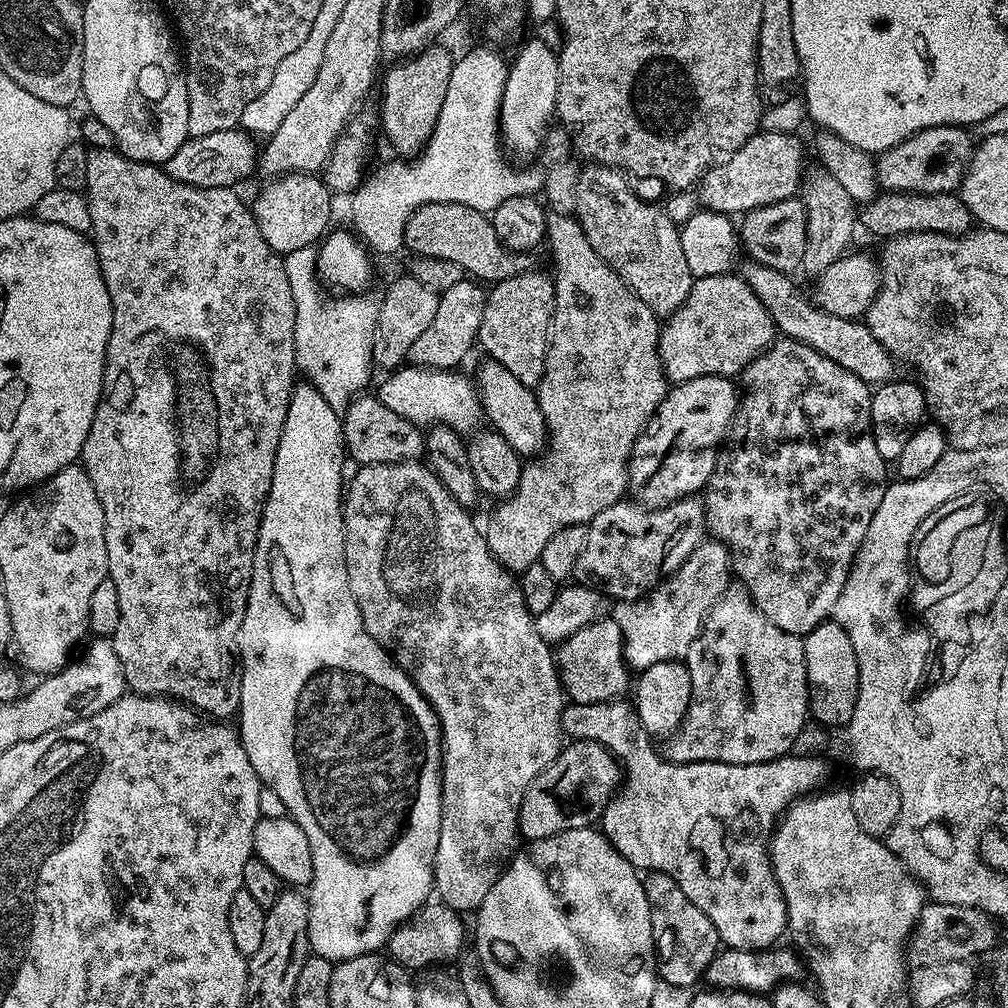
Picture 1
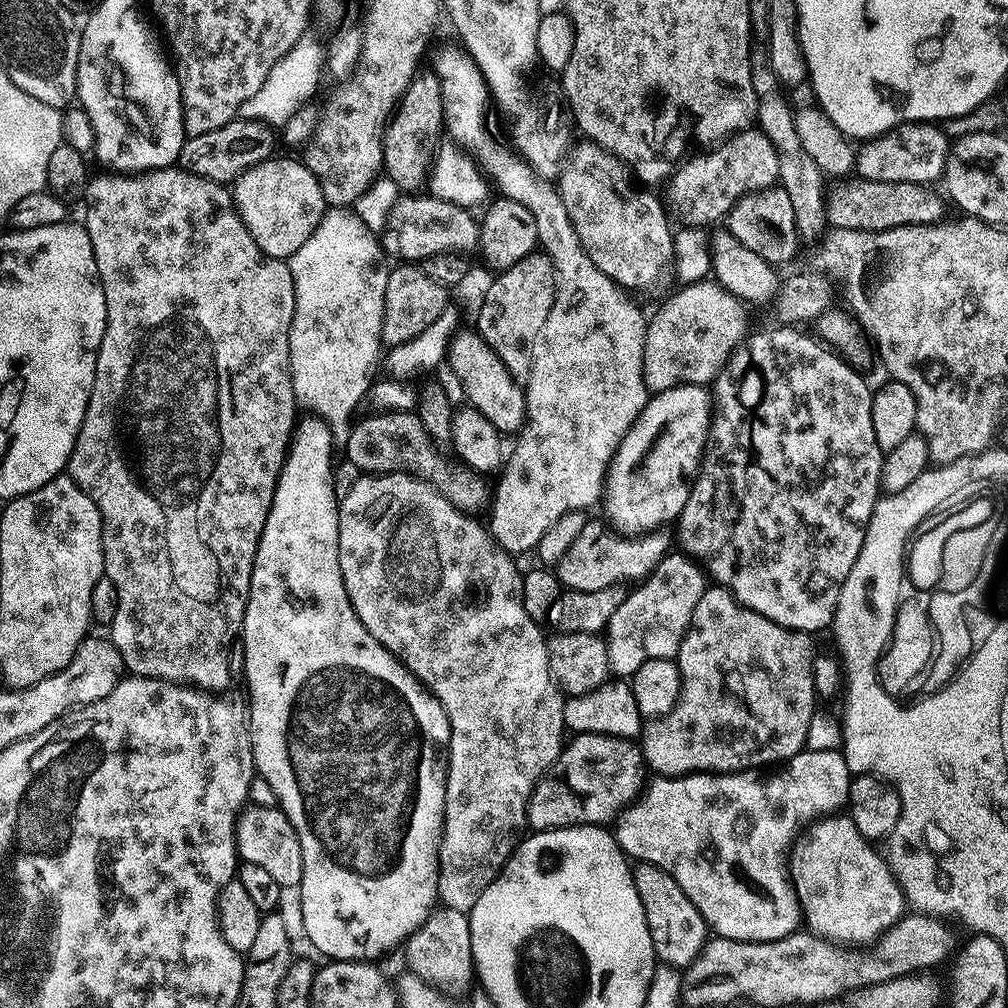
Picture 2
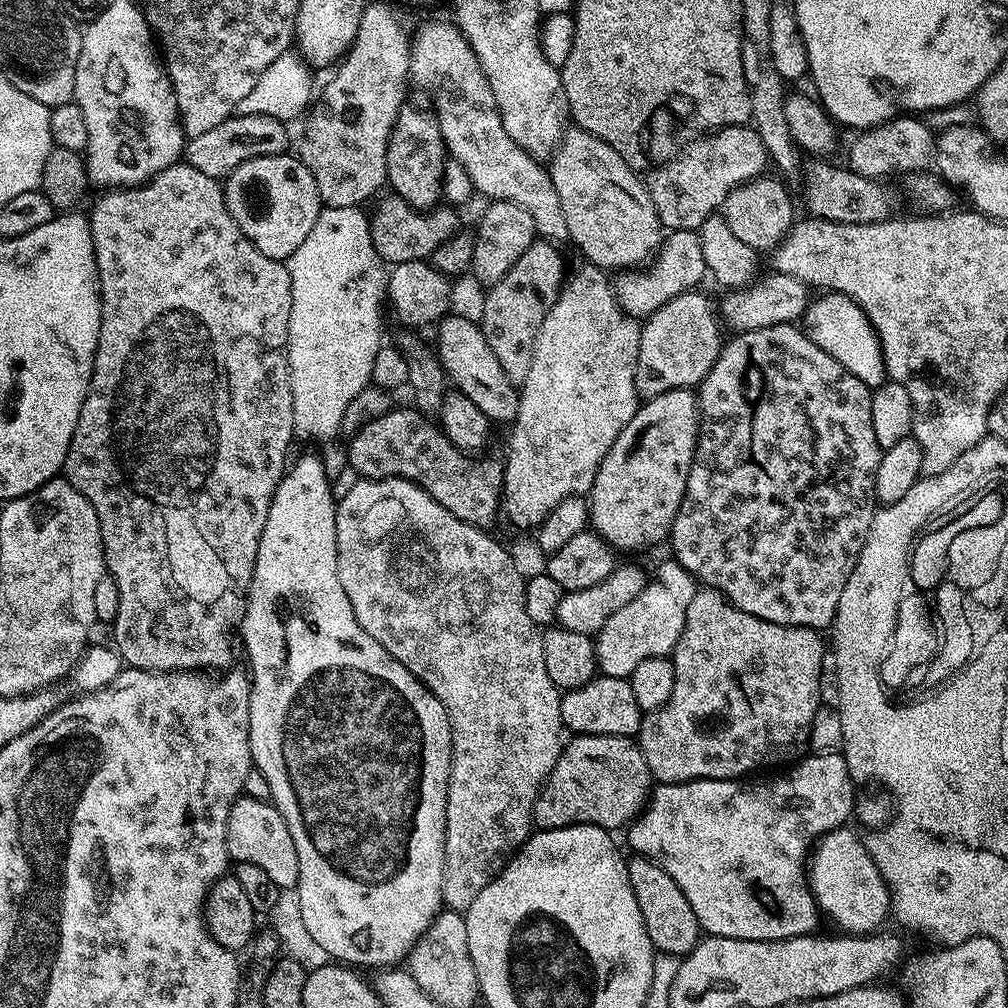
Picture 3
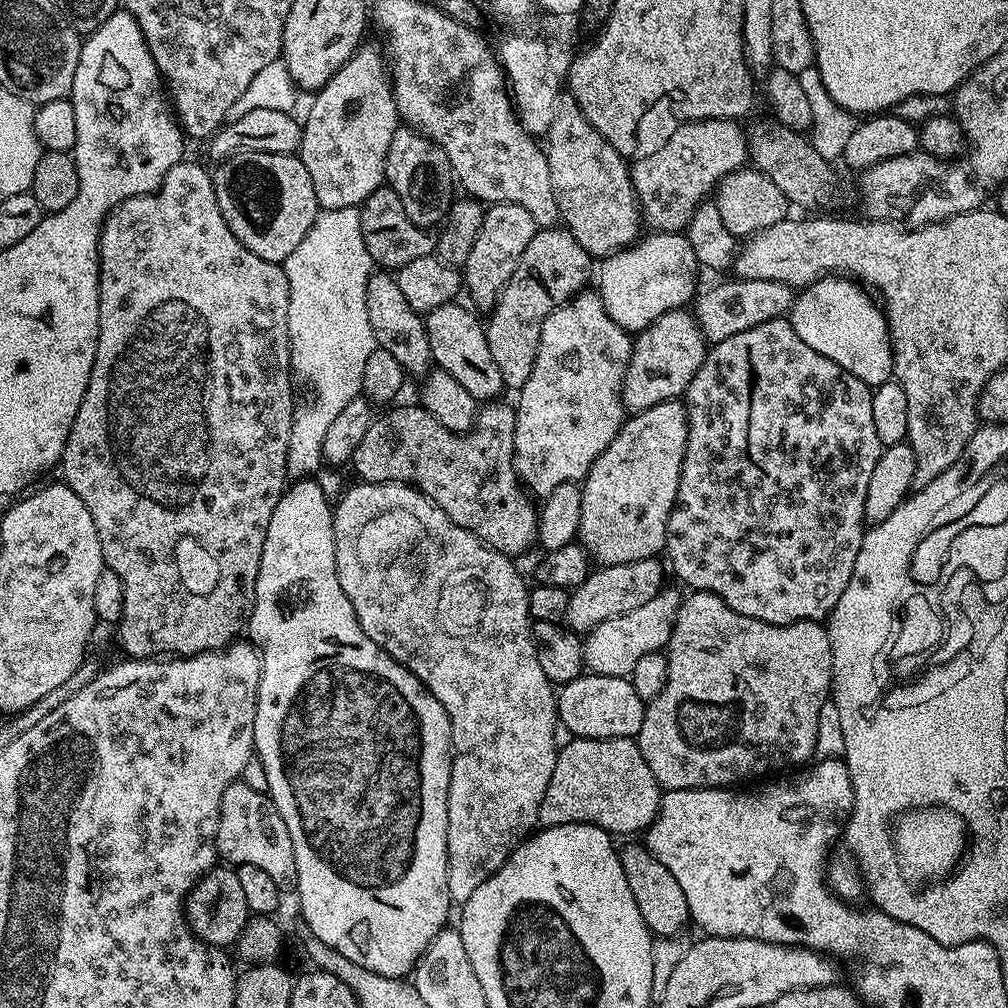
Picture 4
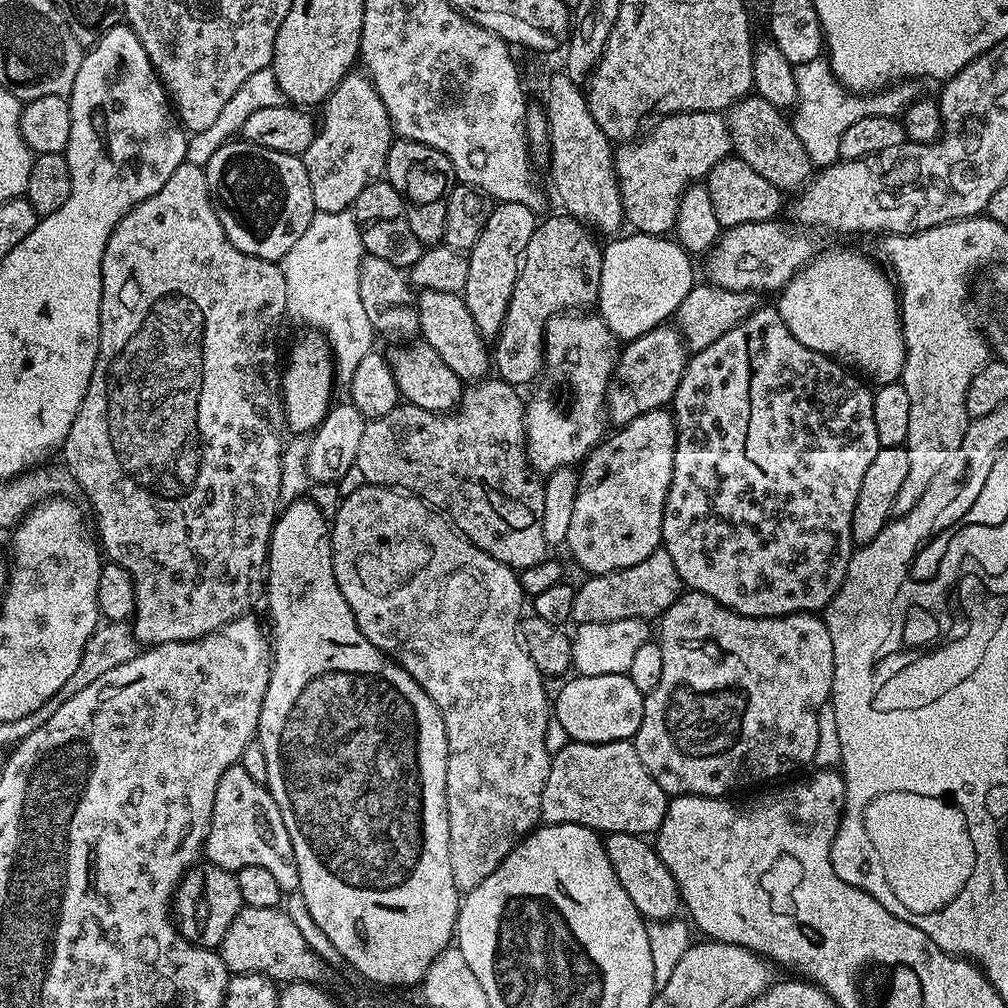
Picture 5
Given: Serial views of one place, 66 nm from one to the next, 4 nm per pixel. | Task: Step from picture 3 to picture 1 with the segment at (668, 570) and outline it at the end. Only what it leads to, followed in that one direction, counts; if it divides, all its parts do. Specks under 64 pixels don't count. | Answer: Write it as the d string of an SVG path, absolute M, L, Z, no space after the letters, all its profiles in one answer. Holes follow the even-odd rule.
M708 538L694 549L690 558L682 562L682 566L638 600L625 603L624 608L618 613L622 638L624 639L624 660L629 669L643 670L646 666L654 666L654 662L666 662L667 660L683 661L688 655L694 638L698 638L700 627L708 617L708 611L715 606L718 598L728 589L730 577L733 575L734 565L732 553L729 552L727 543L715 538Z

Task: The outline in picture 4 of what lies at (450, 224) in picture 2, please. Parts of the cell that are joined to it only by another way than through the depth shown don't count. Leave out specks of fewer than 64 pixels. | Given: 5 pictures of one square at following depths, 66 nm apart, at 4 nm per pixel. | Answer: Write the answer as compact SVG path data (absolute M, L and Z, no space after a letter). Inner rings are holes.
M382 186L370 194L363 204L359 205L362 238L369 248L373 265L384 270L398 270L406 266L406 262L414 262L414 258L426 258L436 250L436 236L427 228L420 228L410 222L406 210L402 210L402 202L393 188Z

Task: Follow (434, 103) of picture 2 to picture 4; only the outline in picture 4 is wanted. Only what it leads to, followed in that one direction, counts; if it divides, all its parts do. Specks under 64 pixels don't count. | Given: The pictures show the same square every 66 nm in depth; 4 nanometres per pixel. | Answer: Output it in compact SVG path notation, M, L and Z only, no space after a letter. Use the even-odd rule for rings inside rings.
M397 127L394 138L390 138L390 150L386 150L384 178L387 187L393 188L398 194L402 210L406 210L410 222L420 228L435 229L448 215L454 199L454 177L450 158L446 158L442 146L438 146L415 128Z

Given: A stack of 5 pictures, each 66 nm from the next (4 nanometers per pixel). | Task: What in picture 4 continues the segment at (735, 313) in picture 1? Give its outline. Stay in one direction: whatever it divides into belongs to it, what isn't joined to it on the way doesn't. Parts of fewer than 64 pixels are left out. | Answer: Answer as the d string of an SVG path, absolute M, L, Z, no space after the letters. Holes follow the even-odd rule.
M675 308L672 312L662 314L652 321L649 328L644 328L635 337L632 346L632 357L624 375L624 385L620 387L620 400L625 409L635 414L650 406L658 406L667 400L683 397L684 391L690 386L690 378L694 378L694 374L698 374L698 366L702 366L705 351L704 333L700 331L700 324L691 311Z

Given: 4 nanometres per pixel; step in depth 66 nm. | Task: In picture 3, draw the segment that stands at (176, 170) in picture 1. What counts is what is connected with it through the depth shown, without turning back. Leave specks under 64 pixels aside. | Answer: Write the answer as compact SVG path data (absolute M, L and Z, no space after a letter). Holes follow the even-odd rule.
M233 114L229 120L222 122L222 126L214 126L214 130L206 130L206 134L191 137L182 156L190 166L194 166L194 170L202 170L202 174L207 176L224 178L250 158L287 153L288 128L289 125L278 118L262 114Z

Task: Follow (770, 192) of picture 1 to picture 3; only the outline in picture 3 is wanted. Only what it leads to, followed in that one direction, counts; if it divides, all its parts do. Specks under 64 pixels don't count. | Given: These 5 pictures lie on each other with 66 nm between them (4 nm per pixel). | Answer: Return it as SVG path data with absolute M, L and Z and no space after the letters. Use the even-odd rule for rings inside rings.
M735 124L729 128L719 129L711 134L692 138L688 145L681 147L676 155L666 164L661 164L647 177L646 187L654 206L658 210L658 218L665 229L677 232L686 230L696 232L706 222L706 218L717 215L723 209L726 198L738 186L765 175L764 167L769 167L768 152L764 148L762 138L755 127Z

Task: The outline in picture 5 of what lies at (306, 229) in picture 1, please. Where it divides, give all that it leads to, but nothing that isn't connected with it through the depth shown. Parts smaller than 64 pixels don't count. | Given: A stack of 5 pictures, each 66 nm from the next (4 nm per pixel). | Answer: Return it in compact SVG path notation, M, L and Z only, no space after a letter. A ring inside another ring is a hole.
M233 138L220 144L218 150L210 154L203 170L214 214L218 214L222 230L226 230L226 238L230 238L230 242L234 242L234 246L238 246L242 254L280 262L294 246L294 242L305 233L310 220L317 212L314 193L310 191L310 174L306 174L306 166L300 156L282 154L278 150L266 150L266 146L252 144L243 138Z

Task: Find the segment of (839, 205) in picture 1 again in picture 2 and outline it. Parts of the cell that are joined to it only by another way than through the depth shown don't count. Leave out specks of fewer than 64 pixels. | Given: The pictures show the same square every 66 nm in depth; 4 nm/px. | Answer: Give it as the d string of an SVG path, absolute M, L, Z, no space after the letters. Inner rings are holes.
M767 62L753 63L752 81L756 95L756 124L780 152L779 183L786 190L786 194L790 194L790 202L794 205L797 233L803 239L805 236L808 240L820 240L830 228L824 171L820 169L818 162L814 162L814 158L810 158L810 154L806 154L806 150L802 150L802 142L794 126L793 107L789 97L782 91L780 79L772 73L772 68Z

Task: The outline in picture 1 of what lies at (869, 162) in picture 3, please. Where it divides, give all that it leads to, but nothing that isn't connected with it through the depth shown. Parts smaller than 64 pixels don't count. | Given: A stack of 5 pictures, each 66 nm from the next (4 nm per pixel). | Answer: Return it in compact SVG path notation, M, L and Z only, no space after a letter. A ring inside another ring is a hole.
M947 124L927 128L875 157L877 185L889 192L921 192L927 196L955 193L964 180L973 151L973 137L963 127Z

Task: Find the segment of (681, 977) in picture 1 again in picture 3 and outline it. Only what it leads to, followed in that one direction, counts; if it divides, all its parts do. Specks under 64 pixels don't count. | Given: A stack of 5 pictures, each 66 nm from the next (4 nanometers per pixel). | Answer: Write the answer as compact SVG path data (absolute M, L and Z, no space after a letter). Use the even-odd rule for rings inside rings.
M633 855L628 860L630 886L634 886L634 898L638 898L638 910L642 910L642 918L646 922L646 934L650 938L653 949L657 953L683 958L691 952L693 946L701 939L702 929L694 910L690 910L690 902L686 902L686 894L678 890L678 882L649 860L647 856Z

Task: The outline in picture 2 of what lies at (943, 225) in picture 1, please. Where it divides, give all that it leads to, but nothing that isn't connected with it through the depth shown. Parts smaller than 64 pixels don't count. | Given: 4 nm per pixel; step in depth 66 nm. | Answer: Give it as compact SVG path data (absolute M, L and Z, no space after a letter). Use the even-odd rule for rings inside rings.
M854 178L850 184L840 182L836 189L827 195L828 222L835 229L881 232L894 230L898 226L922 226L939 224L945 219L946 200L935 187L914 182L874 182Z

